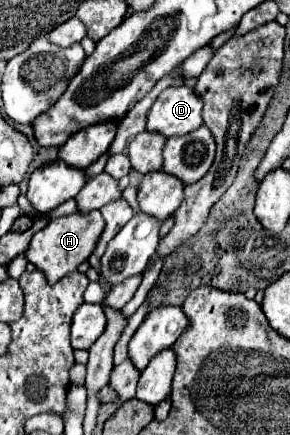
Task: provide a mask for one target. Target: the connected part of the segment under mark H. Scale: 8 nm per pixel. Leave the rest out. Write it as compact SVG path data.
M90 211L90 215L72 213L68 217L52 219L52 221L48 221L48 225L44 229L34 233L34 237L26 249L26 261L34 263L36 269L40 269L46 275L48 283L54 285L64 275L76 271L78 265L90 257L102 231L104 231L104 219L102 219L100 211Z

